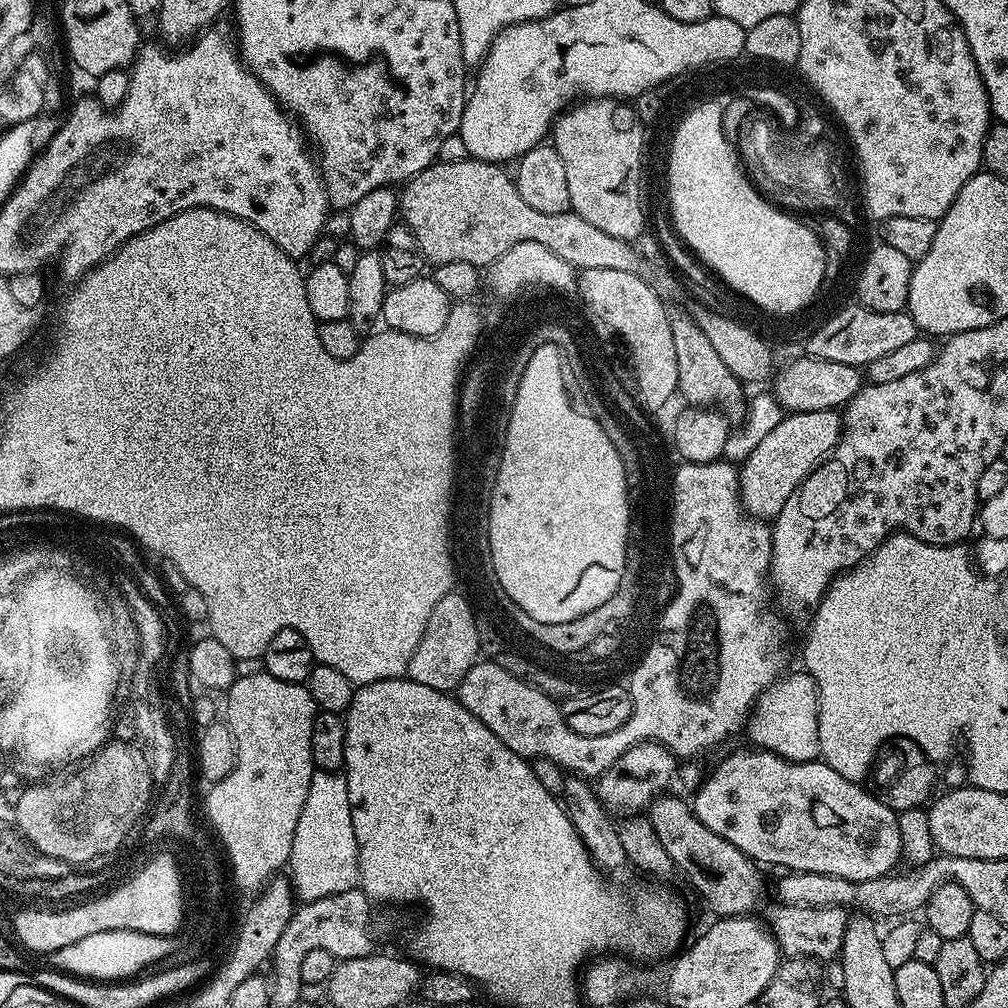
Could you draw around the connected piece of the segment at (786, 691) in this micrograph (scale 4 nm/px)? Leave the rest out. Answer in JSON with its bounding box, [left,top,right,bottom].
[746,671,820,763]

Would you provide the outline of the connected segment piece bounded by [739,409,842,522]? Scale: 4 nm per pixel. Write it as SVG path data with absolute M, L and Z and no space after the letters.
M824 409L785 415L742 462L739 473L743 511L757 520L771 521L786 506L786 498L798 491L800 483L832 455L841 435L839 411Z

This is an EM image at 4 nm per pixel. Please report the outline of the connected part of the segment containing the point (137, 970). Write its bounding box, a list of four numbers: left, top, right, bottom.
[49,931,179,982]

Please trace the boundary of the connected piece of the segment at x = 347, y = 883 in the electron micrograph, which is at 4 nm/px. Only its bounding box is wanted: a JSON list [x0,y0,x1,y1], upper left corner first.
[290,771,360,902]

